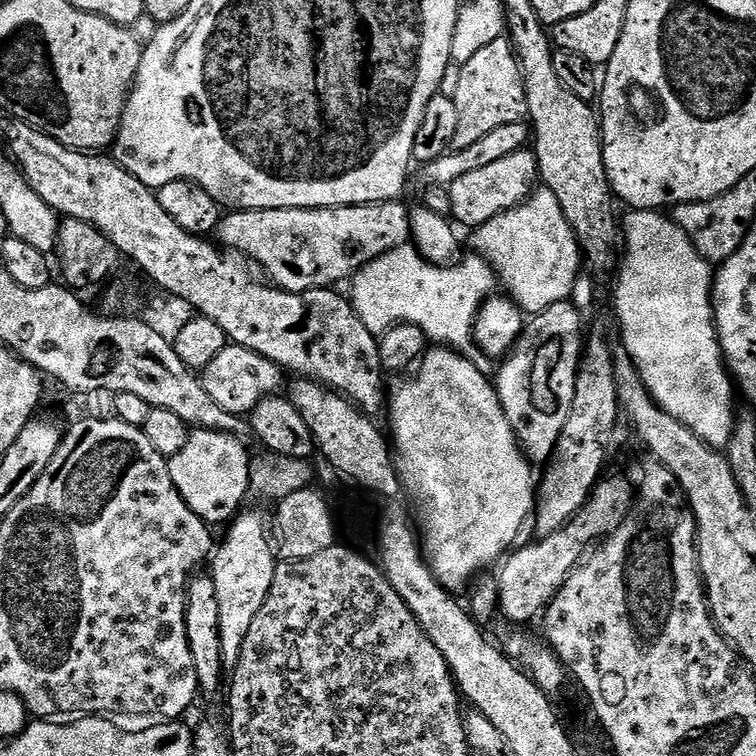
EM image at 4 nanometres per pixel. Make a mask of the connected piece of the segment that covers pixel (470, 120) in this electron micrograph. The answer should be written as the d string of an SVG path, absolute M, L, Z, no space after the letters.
M501 38L482 47L470 61L460 65L458 90L454 97L458 106L458 134L454 134L452 148L466 150L478 138L498 130L498 126L519 124L528 115L524 74L512 41Z

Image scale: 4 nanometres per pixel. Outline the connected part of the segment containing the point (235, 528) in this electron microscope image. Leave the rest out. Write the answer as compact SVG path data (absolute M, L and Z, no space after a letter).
M241 511L231 521L227 529L229 532L225 534L221 544L219 541L210 560L210 575L214 590L218 594L218 630L222 634L222 662L228 670L236 667L242 654L242 642L246 642L246 633L254 623L254 614L262 610L262 602L266 602L266 594L270 594L278 563L266 520L258 513L248 511Z

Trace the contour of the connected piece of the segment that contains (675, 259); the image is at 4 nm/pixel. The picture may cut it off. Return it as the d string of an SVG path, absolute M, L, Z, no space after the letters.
M632 210L629 216L622 220L622 263L619 265L620 281L616 284L616 316L620 319L620 332L622 342L635 362L638 374L642 382L647 386L648 392L656 399L656 405L670 414L670 418L676 418L698 436L702 442L706 442L712 448L727 449L732 437L732 425L734 423L734 411L732 412L732 392L734 396L734 381L725 365L724 355L720 352L720 340L716 336L716 322L712 318L712 281L714 279L713 265L702 259L698 250L690 242L686 230L676 224L671 215L660 210Z

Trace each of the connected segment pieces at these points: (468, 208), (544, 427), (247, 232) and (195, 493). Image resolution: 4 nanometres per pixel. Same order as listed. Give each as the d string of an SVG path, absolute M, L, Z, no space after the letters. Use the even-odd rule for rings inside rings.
M523 150L506 154L506 158L498 158L498 162L490 162L490 166L482 166L482 170L462 174L462 178L448 185L452 207L451 219L457 225L465 224L468 230L481 228L486 222L490 222L490 218L516 208L523 200L528 199L537 184L535 151Z
M566 300L531 317L516 341L516 347L503 357L500 373L494 376L502 410L525 456L536 466L547 465L552 459L562 426L566 426L566 414L570 414L574 402L576 371L580 368L582 355L580 320L582 314Z
M387 200L384 204L232 210L221 219L218 229L219 243L225 249L235 250L253 265L256 263L275 287L287 292L340 286L336 284L355 277L374 258L405 247L411 234L410 208L400 200Z
M196 428L189 431L188 441L182 446L182 450L178 450L178 454L167 457L170 478L174 482L178 494L182 494L186 506L190 506L190 510L194 510L194 514L198 514L198 518L202 518L209 526L224 523L227 525L245 507L244 499L249 499L252 466L250 455L248 456L248 452L240 440L243 439L239 435L230 432Z

